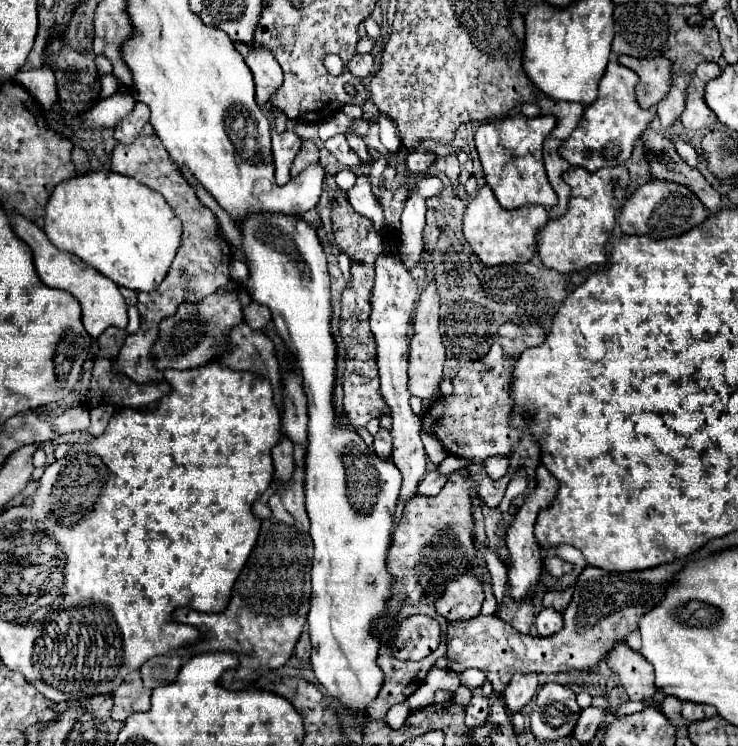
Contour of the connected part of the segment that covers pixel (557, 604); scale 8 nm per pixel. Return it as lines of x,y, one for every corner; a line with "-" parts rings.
564,590
564,592
546,592
542,598
544,608
554,608
556,612
564,612
566,606
570,604
572,598
572,590

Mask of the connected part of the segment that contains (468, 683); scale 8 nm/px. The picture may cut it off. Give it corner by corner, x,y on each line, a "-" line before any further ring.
466,670
466,672
460,674
460,684
466,686
466,688
470,688
470,690
478,688
484,680
486,680
486,676
482,676
480,670

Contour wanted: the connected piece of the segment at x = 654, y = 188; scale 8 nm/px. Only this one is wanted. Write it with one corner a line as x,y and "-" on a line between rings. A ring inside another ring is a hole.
646,182
636,188
636,192
626,200
626,204
620,210
618,224
624,234
644,234
652,240
664,240
668,236
680,236
700,222
704,222
708,216
708,210
702,206
702,202
684,186
678,186
674,182

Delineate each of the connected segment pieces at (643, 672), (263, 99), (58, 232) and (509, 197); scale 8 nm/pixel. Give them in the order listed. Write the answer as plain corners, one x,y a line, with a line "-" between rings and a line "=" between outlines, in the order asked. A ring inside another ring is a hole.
616,642
614,648
606,654
606,662
608,662
610,670
614,674
618,674
620,684
626,688
630,700
652,700
652,696
656,692
654,690
654,668
650,666
650,662
646,662
646,658
640,652
632,650
626,642
=
236,44
236,50
244,56
244,62
254,74
256,102
260,108
266,106
270,94
282,86
282,68
270,54
270,50
254,44
=
88,172
58,184
46,206
44,232
58,250
72,252
114,284
136,292
158,288
182,242
182,224
166,200
114,172
=
540,115
535,118
506,118
496,124
484,122
476,130
476,150
484,168
488,186
494,190
498,204
506,210
514,210
526,204
556,206
558,198
546,178
542,166
542,142
554,130
556,118
-
498,126
498,130
496,130

